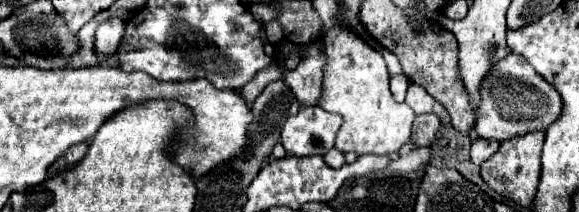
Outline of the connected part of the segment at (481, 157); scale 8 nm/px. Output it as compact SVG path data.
M477 138L473 144L471 144L471 162L481 166L485 160L489 160L495 152L497 152L499 144L495 144L495 140L483 140L483 138Z

